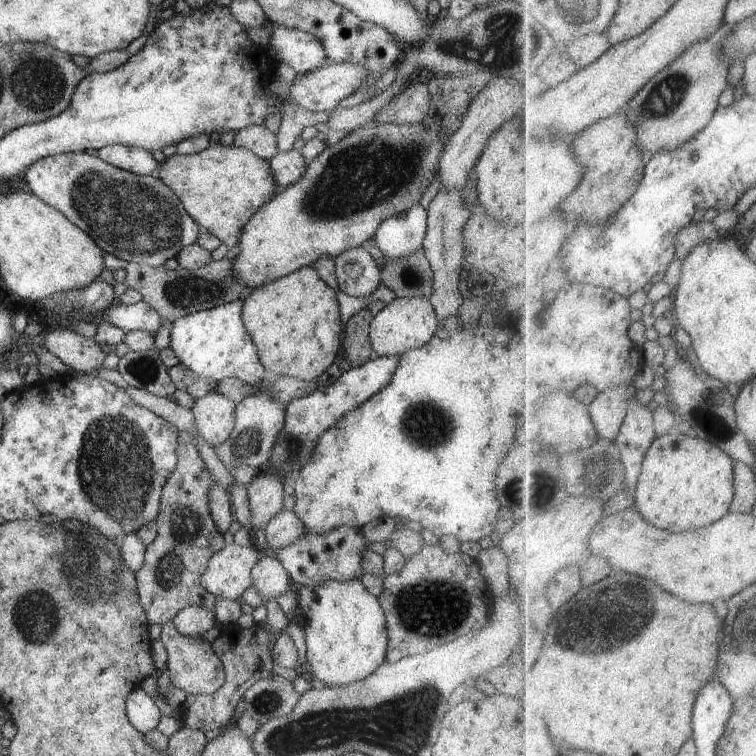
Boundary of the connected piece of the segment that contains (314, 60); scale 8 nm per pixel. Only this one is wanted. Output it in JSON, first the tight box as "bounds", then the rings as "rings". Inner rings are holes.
{"bounds":[269,26,329,76],"rings":[[[274,26],[272,32],[269,44],[278,52],[272,65],[288,63],[301,76],[329,62],[322,41],[311,32],[280,26]]]}

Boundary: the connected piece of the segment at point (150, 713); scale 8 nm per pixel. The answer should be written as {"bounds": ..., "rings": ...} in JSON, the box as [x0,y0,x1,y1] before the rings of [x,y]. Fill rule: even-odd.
{"bounds":[125,686,163,735],"rings":[[[141,686],[132,689],[125,698],[125,711],[130,724],[133,724],[134,728],[137,728],[138,732],[143,735],[154,730],[163,715],[156,702]]]}

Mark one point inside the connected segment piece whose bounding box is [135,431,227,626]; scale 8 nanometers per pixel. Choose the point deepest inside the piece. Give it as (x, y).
(170, 579)

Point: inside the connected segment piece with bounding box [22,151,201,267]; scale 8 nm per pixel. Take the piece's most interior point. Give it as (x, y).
(138, 218)

